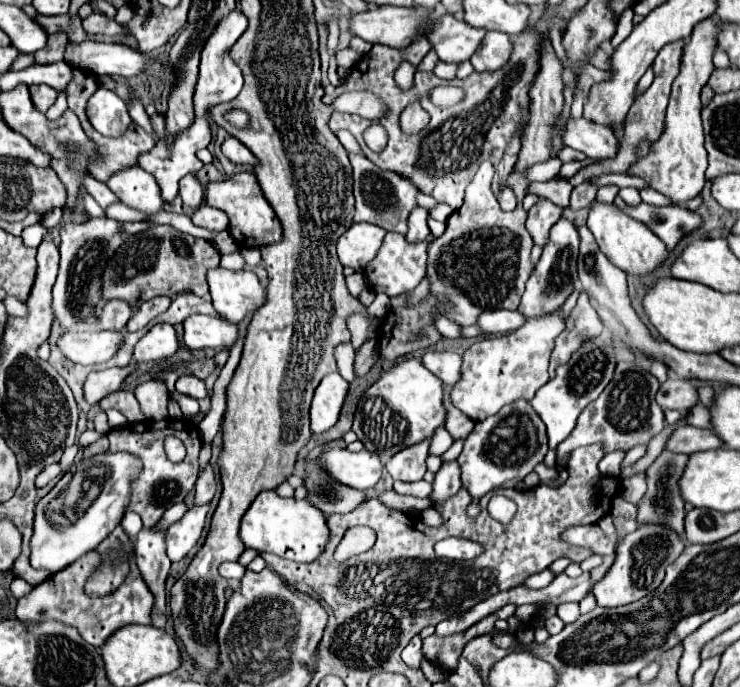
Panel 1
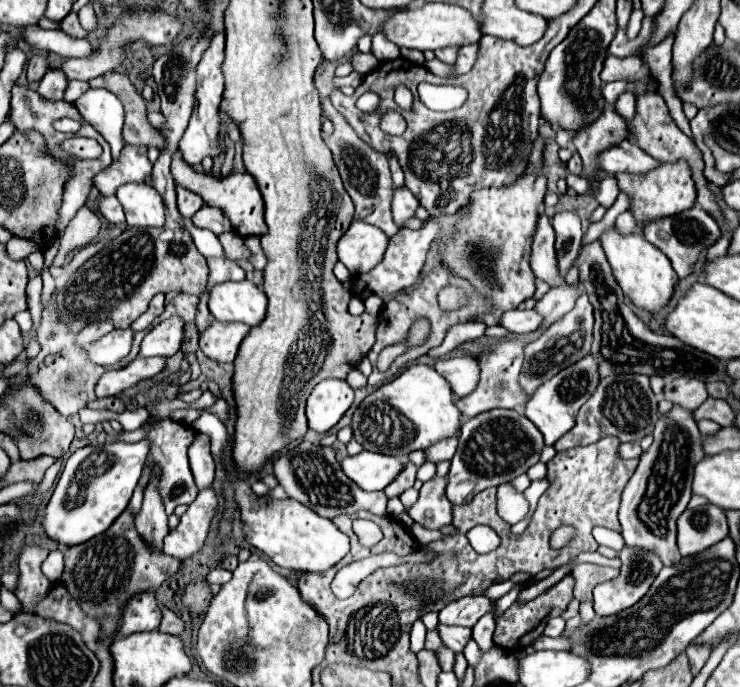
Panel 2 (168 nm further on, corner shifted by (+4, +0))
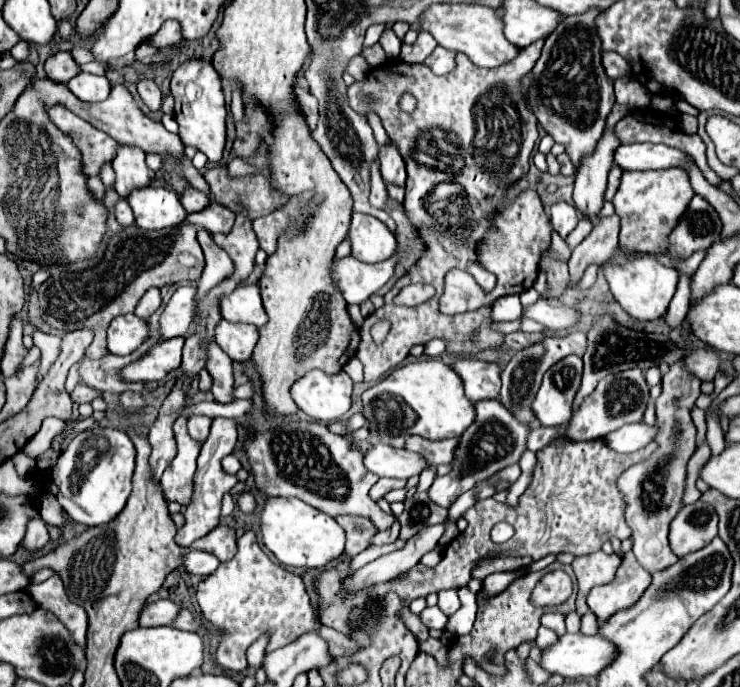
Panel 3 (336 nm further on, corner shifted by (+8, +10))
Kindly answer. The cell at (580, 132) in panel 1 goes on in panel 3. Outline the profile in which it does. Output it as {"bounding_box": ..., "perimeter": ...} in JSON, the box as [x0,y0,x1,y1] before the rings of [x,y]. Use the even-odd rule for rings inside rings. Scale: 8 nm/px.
{"bounding_box":[614,144,692,170],"perimeter":[[[622,144],[616,150],[614,164],[624,170],[660,170],[660,168],[686,168],[692,158],[666,144]]]}

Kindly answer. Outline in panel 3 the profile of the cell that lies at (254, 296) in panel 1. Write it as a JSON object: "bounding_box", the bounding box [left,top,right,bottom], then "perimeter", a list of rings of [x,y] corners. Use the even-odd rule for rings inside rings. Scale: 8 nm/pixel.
{"bounding_box":[220,284,268,328],"perimeter":[[[240,284],[230,296],[222,298],[220,310],[228,322],[244,322],[258,328],[268,322],[260,300],[260,288],[256,284]]]}

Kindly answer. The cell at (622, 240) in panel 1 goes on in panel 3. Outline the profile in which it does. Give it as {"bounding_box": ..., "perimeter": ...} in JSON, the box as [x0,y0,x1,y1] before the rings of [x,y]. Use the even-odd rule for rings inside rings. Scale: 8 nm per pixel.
{"bounding_box":[604,248,680,322],"perimeter":[[[618,248],[614,252],[614,256],[604,264],[604,274],[606,274],[606,280],[610,284],[610,290],[616,298],[616,302],[624,308],[624,312],[628,312],[636,320],[648,322],[648,320],[662,318],[676,292],[678,278],[680,278],[678,270],[658,264],[656,258],[648,256],[648,254],[644,254],[644,256],[634,254],[634,258],[624,258],[624,254],[634,254],[634,252]]]}

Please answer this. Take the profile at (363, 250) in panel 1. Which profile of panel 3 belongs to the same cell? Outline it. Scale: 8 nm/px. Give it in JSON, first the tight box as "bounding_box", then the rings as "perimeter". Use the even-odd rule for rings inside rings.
{"bounding_box":[348,214,398,264],"perimeter":[[[352,214],[348,236],[352,240],[352,256],[366,264],[382,262],[394,256],[398,248],[396,236],[378,218],[368,214]]]}

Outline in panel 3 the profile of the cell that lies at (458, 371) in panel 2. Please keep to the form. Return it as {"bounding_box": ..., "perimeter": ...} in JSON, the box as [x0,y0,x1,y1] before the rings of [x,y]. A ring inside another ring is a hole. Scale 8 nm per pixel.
{"bounding_box":[454,358,502,402],"perimeter":[[[456,358],[454,370],[464,380],[466,396],[472,402],[498,398],[502,366],[492,364],[492,362],[482,362],[476,358]]]}

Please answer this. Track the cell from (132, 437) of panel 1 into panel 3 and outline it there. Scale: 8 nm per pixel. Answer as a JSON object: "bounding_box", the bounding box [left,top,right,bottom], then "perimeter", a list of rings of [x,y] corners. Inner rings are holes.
{"bounding_box":[160,416,202,506],"perimeter":[[[184,416],[176,420],[174,434],[178,442],[178,454],[172,460],[172,464],[164,470],[160,482],[162,482],[166,500],[188,506],[190,496],[192,496],[192,478],[196,472],[196,458],[200,454],[202,442],[194,442],[194,438],[190,438]]]}

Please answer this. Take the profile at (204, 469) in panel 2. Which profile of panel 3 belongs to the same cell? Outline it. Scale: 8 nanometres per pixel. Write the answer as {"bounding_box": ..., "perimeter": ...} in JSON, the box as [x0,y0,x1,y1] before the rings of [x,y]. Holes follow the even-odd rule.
{"bounding_box":[188,416,212,442],"perimeter":[[[190,416],[188,418],[188,430],[190,430],[190,436],[204,442],[208,438],[208,432],[210,432],[210,424],[212,420],[208,416]]]}

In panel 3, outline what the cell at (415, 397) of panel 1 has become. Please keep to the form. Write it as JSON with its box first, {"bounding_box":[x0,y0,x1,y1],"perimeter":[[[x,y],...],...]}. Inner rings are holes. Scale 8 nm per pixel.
{"bounding_box":[362,358,474,440],"perimeter":[[[424,358],[410,362],[406,366],[396,368],[388,378],[380,380],[372,388],[362,394],[364,402],[364,416],[368,420],[368,428],[372,434],[380,434],[384,440],[390,436],[412,436],[418,434],[428,440],[442,440],[442,438],[458,438],[470,422],[474,422],[474,404],[464,396],[462,378],[444,362],[434,358]]]}

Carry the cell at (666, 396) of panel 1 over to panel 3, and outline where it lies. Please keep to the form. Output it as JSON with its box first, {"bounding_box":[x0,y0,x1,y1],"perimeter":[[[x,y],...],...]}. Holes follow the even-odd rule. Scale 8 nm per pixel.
{"bounding_box":[686,348,720,380],"perimeter":[[[698,348],[686,358],[686,364],[700,380],[714,380],[716,372],[720,368],[720,358],[714,350]]]}

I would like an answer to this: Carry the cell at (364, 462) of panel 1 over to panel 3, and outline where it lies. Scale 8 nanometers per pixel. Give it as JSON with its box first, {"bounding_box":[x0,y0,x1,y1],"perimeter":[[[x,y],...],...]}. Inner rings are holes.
{"bounding_box":[364,444,430,480],"perimeter":[[[376,444],[364,454],[364,464],[370,472],[388,478],[402,478],[408,480],[412,476],[420,476],[424,468],[430,464],[414,452],[392,448],[388,444]]]}

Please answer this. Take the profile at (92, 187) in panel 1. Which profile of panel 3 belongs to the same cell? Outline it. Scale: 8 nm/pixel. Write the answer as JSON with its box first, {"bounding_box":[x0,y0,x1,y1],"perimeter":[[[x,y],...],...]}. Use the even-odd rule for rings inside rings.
{"bounding_box":[114,200,134,228],"perimeter":[[[120,200],[120,202],[116,202],[116,212],[114,212],[114,216],[116,216],[118,224],[120,224],[120,226],[124,226],[124,228],[134,224],[134,214],[132,214],[132,210],[130,210],[130,204],[128,204],[126,200]]]}

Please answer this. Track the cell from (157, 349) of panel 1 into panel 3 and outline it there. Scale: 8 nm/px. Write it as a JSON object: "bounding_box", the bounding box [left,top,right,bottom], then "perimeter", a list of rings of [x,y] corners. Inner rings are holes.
{"bounding_box":[160,284,196,338],"perimeter":[[[196,284],[192,286],[180,286],[170,302],[164,308],[164,314],[160,318],[162,326],[162,336],[174,338],[174,336],[184,336],[194,322],[194,294],[196,294]]]}

